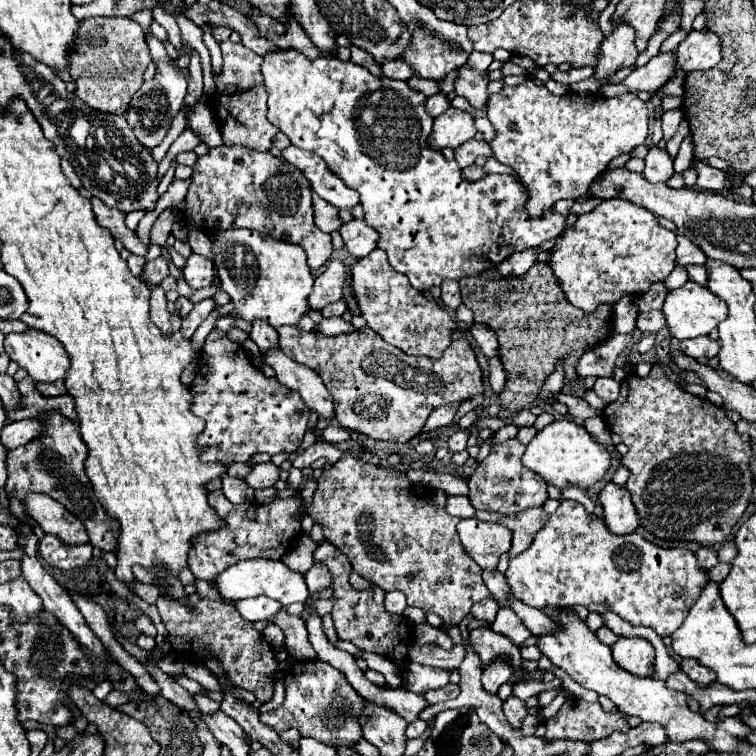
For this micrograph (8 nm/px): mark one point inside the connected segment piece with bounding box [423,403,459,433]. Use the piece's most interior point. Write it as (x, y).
(443, 417)

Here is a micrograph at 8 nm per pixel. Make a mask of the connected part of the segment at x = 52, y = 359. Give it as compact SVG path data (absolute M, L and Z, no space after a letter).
M39 329L5 335L5 351L35 381L53 383L63 379L69 369L69 357L59 341Z

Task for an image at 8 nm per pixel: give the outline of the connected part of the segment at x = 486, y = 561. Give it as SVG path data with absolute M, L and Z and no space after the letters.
M461 519L457 533L467 555L487 571L497 569L499 557L511 549L511 531L499 523Z

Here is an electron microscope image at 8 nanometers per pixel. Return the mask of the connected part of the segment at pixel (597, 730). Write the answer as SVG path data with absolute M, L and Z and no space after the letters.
M567 697L559 713L545 721L545 739L599 741L613 731L629 731L629 723L621 713L605 713L599 703L587 703L577 697Z

